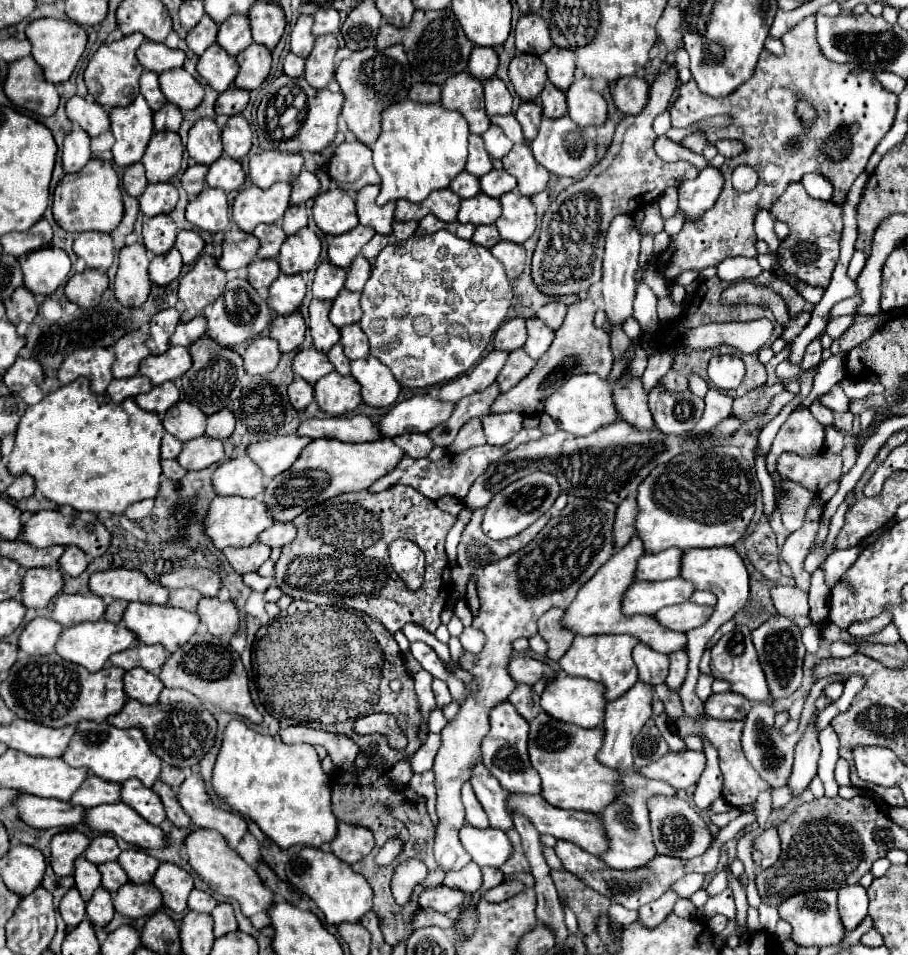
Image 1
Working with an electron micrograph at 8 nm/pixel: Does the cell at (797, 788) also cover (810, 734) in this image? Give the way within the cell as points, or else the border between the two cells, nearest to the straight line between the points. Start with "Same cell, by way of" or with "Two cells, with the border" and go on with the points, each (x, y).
Same cell, by way of (806, 761)

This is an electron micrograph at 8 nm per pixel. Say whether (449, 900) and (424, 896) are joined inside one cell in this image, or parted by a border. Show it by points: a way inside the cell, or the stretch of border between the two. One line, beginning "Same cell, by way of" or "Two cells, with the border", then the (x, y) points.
Same cell, by way of (437, 894)

